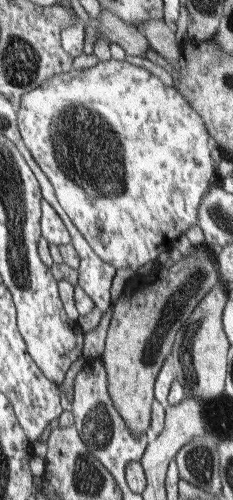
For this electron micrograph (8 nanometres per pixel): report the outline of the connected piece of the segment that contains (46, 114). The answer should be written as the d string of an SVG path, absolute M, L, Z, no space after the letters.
M109 59L104 62L100 61L88 69L71 69L70 72L52 76L44 84L23 96L17 117L18 128L20 128L20 134L24 138L24 144L32 152L32 156L38 162L38 166L42 168L42 172L50 178L62 208L88 241L94 253L114 269L130 268L138 275L140 268L146 263L160 264L172 250L172 244L182 234L185 234L188 228L197 224L198 207L202 197L217 179L215 166L212 157L210 157L212 139L204 124L204 119L191 107L175 86L165 86L162 81L158 80L158 77L126 60Z

